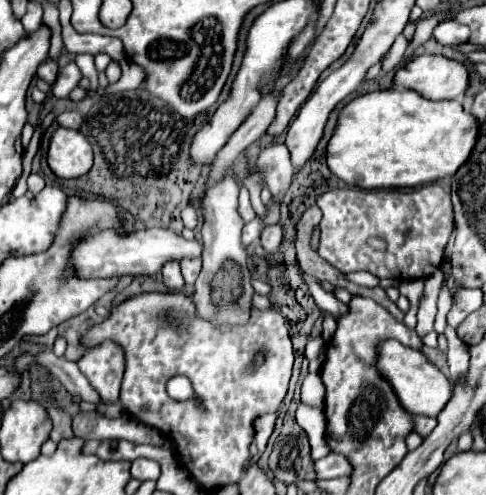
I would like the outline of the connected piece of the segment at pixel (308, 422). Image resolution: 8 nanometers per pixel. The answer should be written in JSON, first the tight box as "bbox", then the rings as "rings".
{"bbox":[295,404,331,460],"rings":[[[299,404],[295,414],[297,424],[307,432],[309,444],[311,444],[311,458],[319,460],[325,458],[331,450],[325,444],[325,414],[323,408],[313,408],[307,404]]]}

